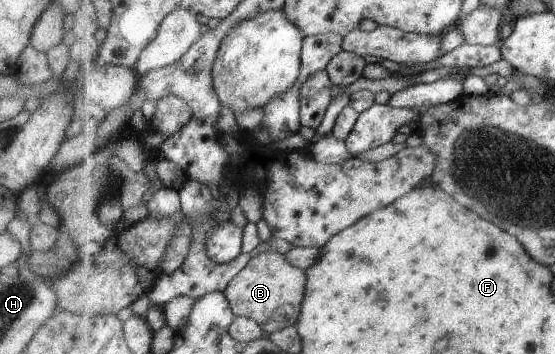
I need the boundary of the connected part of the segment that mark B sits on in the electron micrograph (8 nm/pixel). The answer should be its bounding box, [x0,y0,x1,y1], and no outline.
[223,251,307,335]

